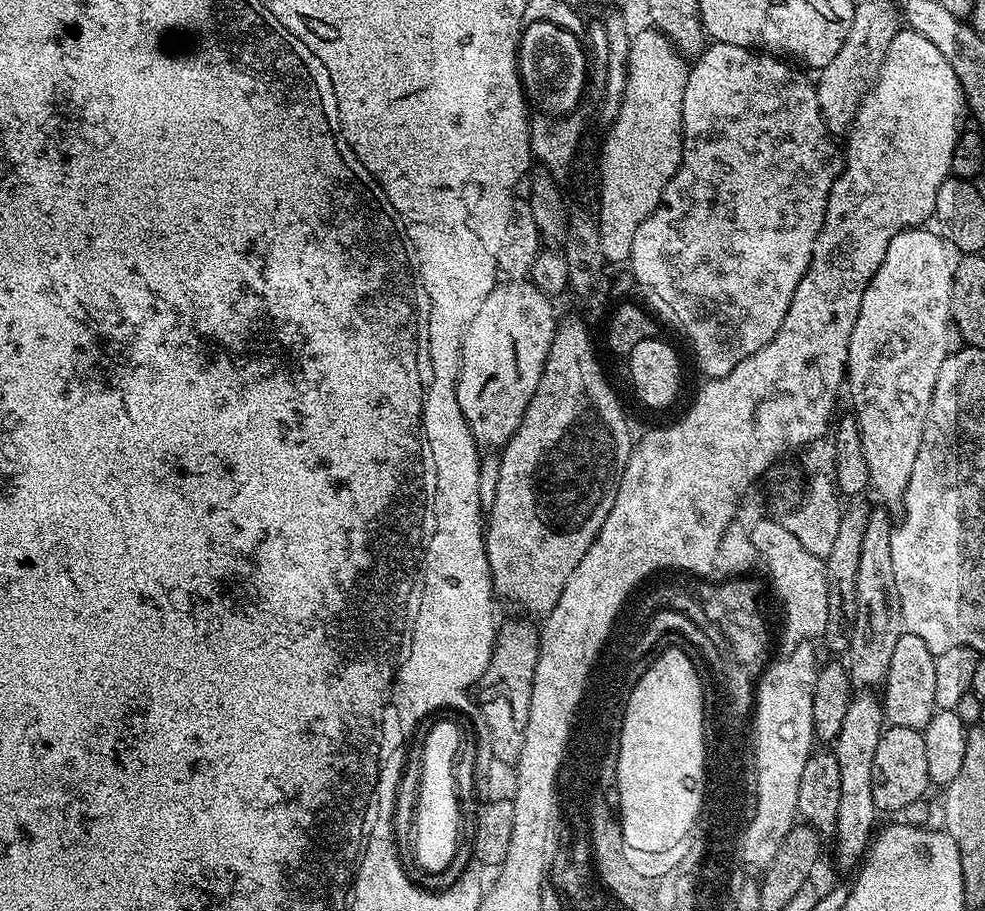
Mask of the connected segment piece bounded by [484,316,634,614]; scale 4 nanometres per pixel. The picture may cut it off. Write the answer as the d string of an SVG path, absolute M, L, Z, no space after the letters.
M568 316L556 325L556 333L550 342L550 354L546 358L546 366L542 370L542 378L538 382L538 390L534 390L534 398L530 398L530 406L526 406L526 414L522 414L520 425L509 438L499 453L501 470L498 477L498 490L495 495L494 508L486 514L486 531L484 549L492 571L492 591L501 601L509 600L521 608L521 613L540 612L546 614L554 610L558 598L562 598L562 590L566 586L566 578L574 574L578 562L586 555L586 550L596 541L598 530L602 530L602 522L610 514L610 506L614 506L614 498L618 494L618 486L622 474L626 470L626 462L634 447L634 436L628 433L628 420L624 417L624 408L616 397L614 389L608 385L604 372L600 369L600 360L592 349L592 340L588 337L588 328L576 316Z

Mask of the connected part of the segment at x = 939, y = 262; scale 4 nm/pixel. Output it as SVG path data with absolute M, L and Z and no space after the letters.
M928 226L907 228L890 238L882 266L878 266L862 294L858 322L854 322L854 334L850 334L848 347L846 396L852 399L851 411L861 434L869 485L880 499L877 501L892 514L899 513L904 507L906 486L910 483L910 473L914 471L914 458L918 458L918 446L922 446L922 430L926 426L934 382L938 382L938 370L942 370L942 362L950 351L948 328L950 332L954 264L951 259L948 261L949 249L945 241L930 229Z

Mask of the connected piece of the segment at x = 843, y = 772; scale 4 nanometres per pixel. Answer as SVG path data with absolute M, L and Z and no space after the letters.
M868 690L853 695L850 706L846 710L846 718L842 718L842 730L838 730L838 738L834 742L838 771L842 777L842 798L838 802L838 818L834 833L836 864L840 868L855 869L865 859L870 848L870 841L878 828L878 825L876 826L878 813L872 789L872 771L874 770L874 750L878 750L878 742L886 727L886 721L883 703L872 696L875 695Z

